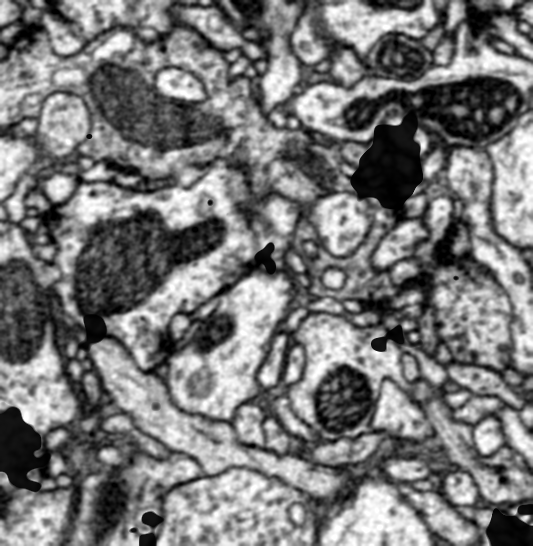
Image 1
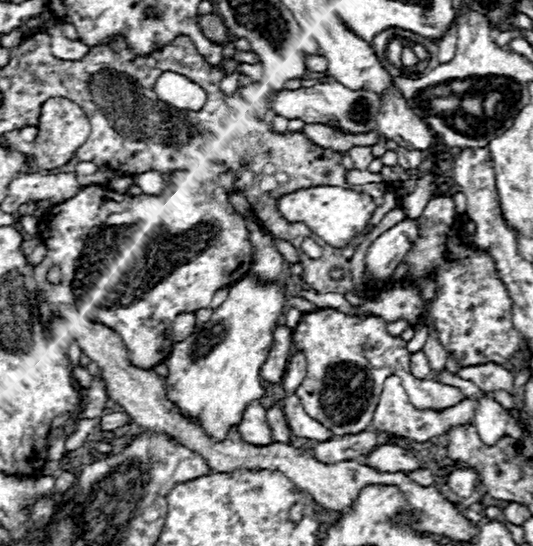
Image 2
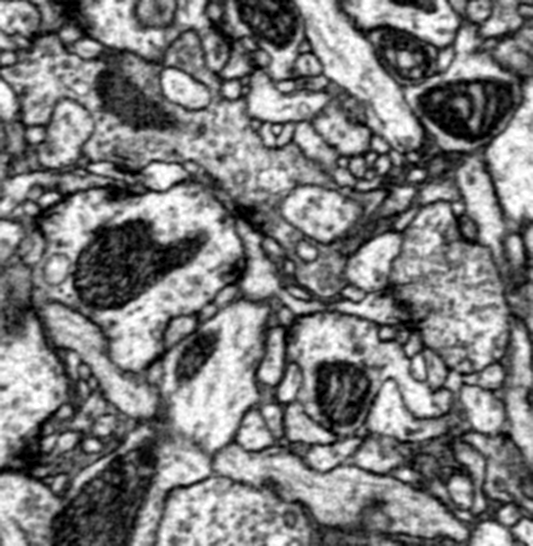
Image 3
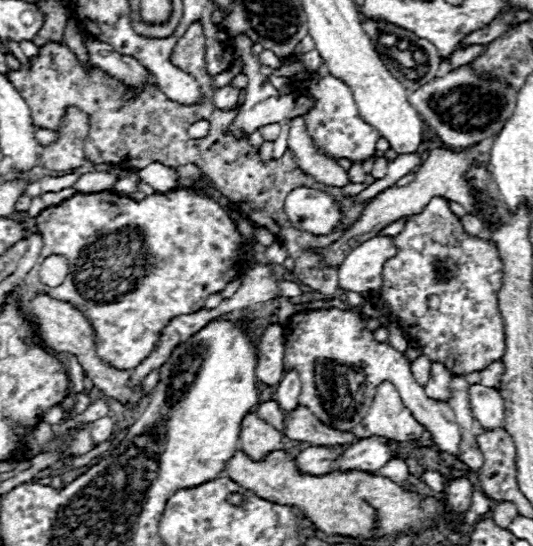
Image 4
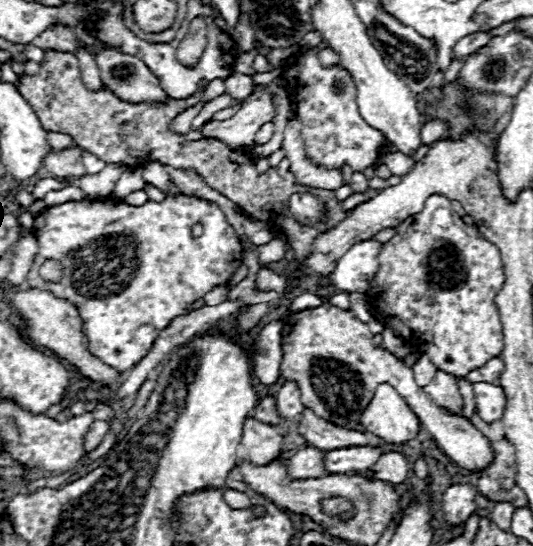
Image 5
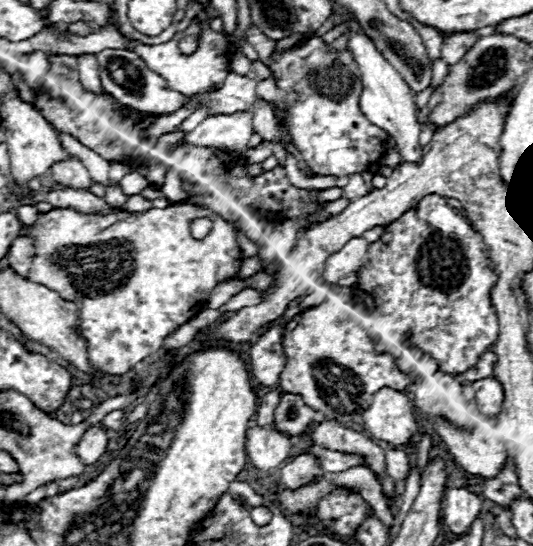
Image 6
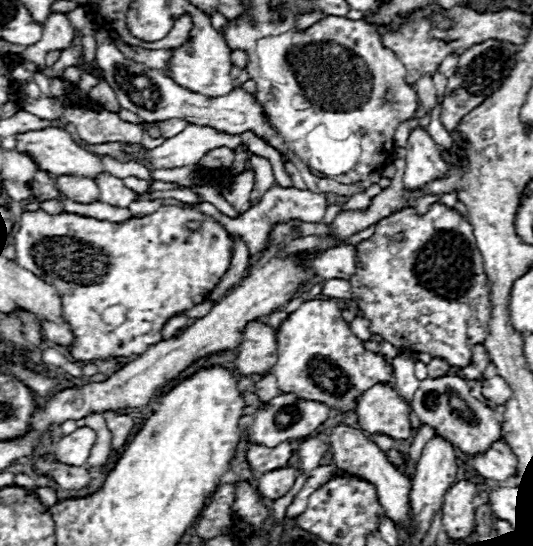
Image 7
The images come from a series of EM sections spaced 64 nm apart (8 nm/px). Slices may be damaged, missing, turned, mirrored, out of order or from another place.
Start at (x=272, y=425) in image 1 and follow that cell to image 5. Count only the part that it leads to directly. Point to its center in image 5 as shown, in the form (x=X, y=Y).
(x=266, y=411)

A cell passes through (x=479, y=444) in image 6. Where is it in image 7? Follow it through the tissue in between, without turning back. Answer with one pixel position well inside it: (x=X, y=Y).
(x=500, y=464)

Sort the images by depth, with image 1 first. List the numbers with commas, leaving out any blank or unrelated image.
1, 2, 3, 4, 5, 6, 7

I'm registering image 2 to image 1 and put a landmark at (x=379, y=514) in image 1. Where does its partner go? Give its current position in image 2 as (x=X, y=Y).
(x=382, y=511)

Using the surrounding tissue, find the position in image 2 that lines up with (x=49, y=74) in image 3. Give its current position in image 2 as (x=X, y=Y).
(x=46, y=77)

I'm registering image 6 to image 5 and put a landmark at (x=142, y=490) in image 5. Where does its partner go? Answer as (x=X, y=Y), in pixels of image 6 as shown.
(x=145, y=492)

